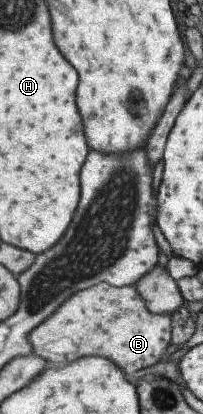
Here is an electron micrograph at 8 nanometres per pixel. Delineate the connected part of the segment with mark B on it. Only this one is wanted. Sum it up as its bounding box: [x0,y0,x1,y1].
[28,282,171,378]

